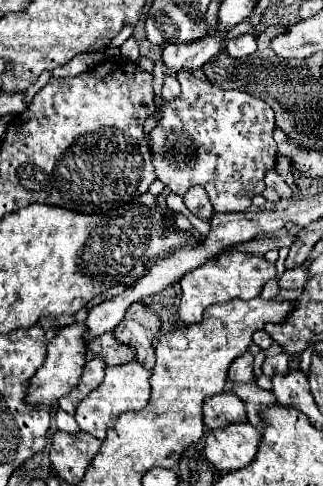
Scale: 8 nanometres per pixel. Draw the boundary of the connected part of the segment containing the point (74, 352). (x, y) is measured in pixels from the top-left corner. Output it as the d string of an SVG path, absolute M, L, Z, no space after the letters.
M73 323L61 329L61 333L55 335L55 339L49 343L47 347L47 359L45 363L37 369L37 373L31 377L27 395L25 395L25 403L31 407L39 407L39 405L49 405L55 407L57 401L71 393L75 383L79 383L81 377L81 369L85 365L85 343L83 343L83 333L85 333L85 325L83 323Z

